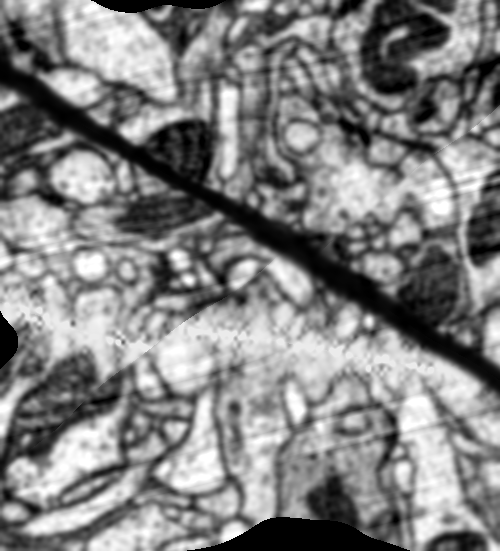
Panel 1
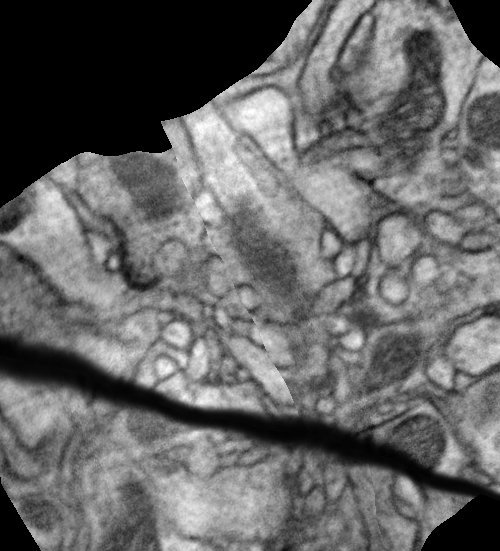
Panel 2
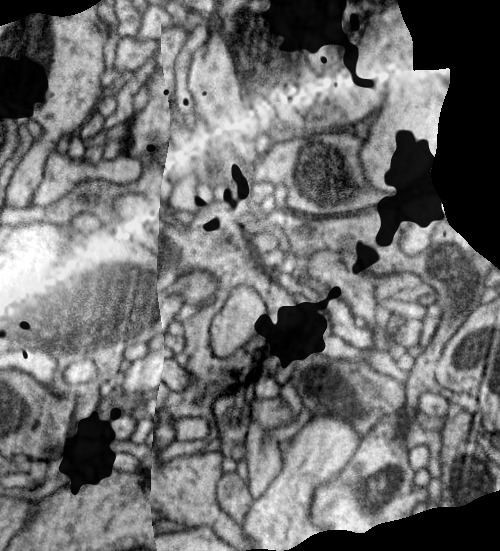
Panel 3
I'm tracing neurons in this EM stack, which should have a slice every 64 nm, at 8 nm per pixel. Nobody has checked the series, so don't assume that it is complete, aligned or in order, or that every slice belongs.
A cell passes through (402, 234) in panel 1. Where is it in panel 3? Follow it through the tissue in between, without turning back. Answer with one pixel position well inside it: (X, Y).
(274, 413)

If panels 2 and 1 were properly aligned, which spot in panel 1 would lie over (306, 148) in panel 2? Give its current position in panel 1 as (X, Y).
(179, 421)

